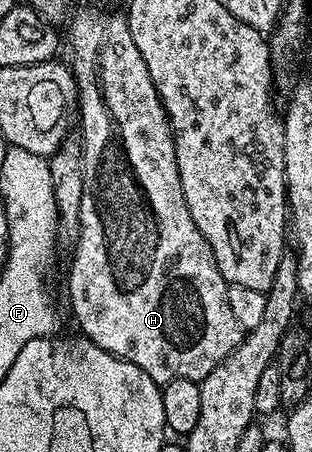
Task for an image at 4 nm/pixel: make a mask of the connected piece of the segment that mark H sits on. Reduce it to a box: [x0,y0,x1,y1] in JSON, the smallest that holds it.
[68,17,246,386]

